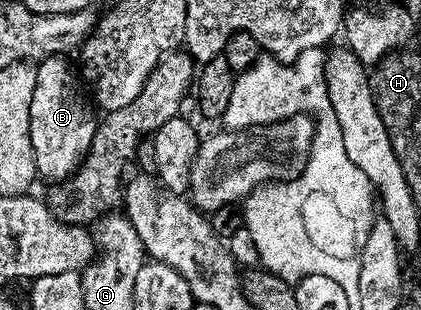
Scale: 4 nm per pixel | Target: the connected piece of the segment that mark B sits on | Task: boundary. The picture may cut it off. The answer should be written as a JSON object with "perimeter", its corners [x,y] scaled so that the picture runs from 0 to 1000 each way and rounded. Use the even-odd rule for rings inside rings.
{"perimeter":[[[152,177],[109,181],[83,219],[83,277],[74,303],[69,358],[69,442],[88,565],[100,584],[105,577],[126,581],[116,587],[162,581],[183,552],[183,539],[202,513],[202,497],[226,445],[235,397],[233,377],[221,377],[223,352],[204,300],[200,294],[192,300],[183,287],[185,235],[154,194],[162,190]]]}

